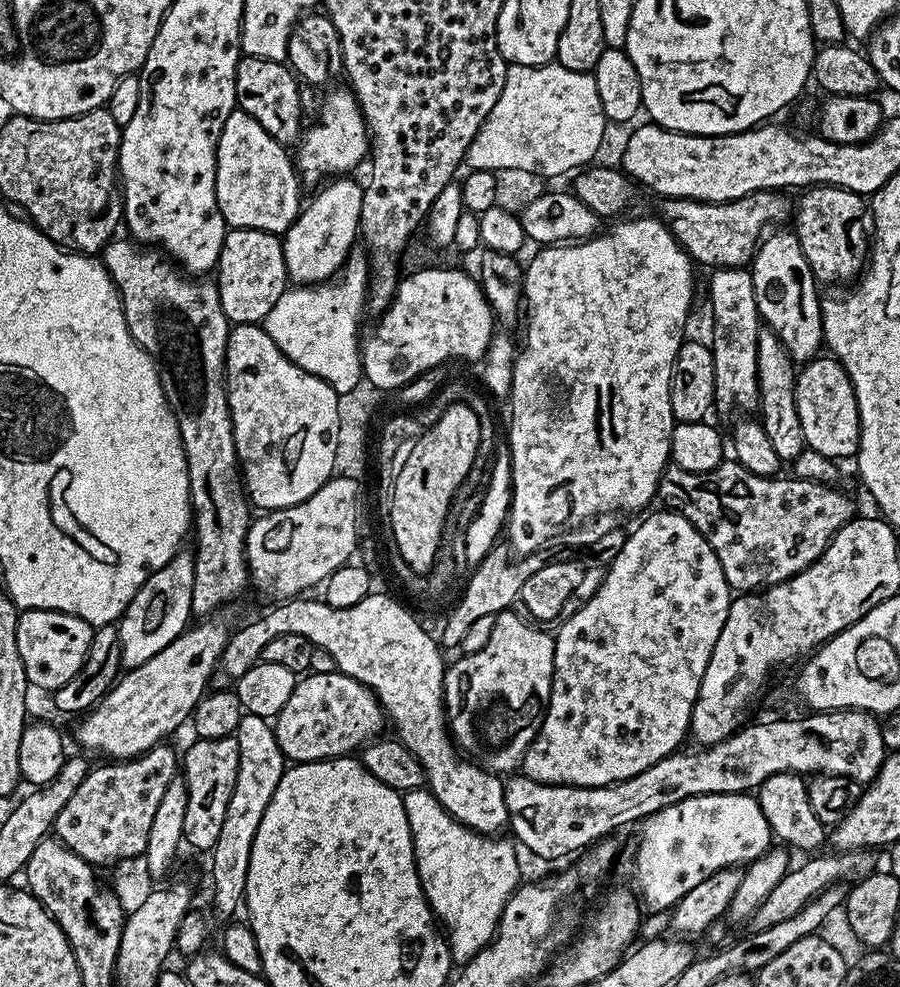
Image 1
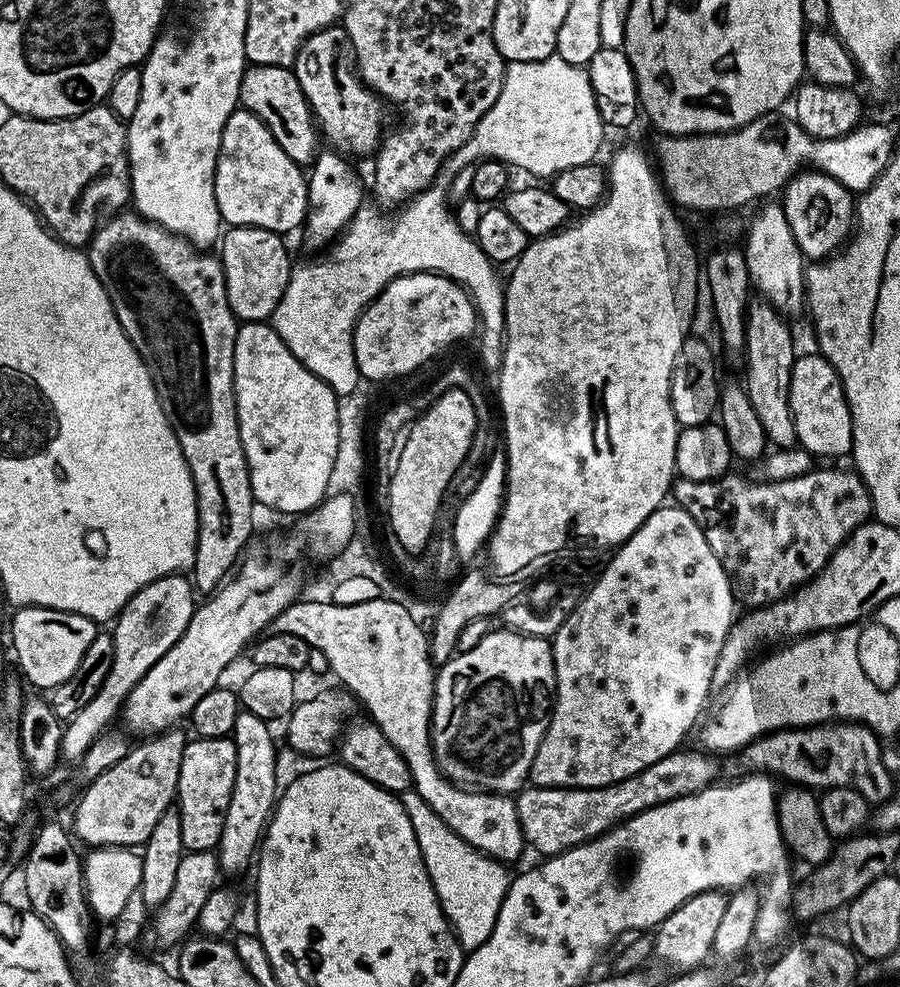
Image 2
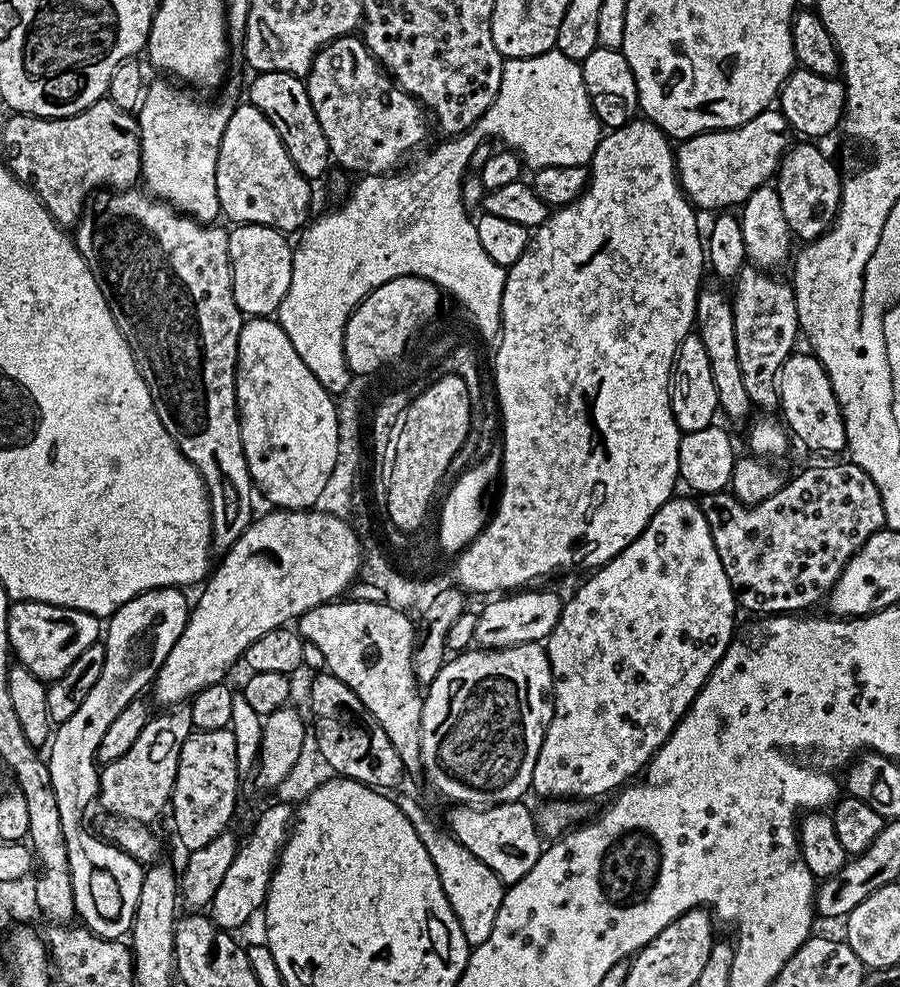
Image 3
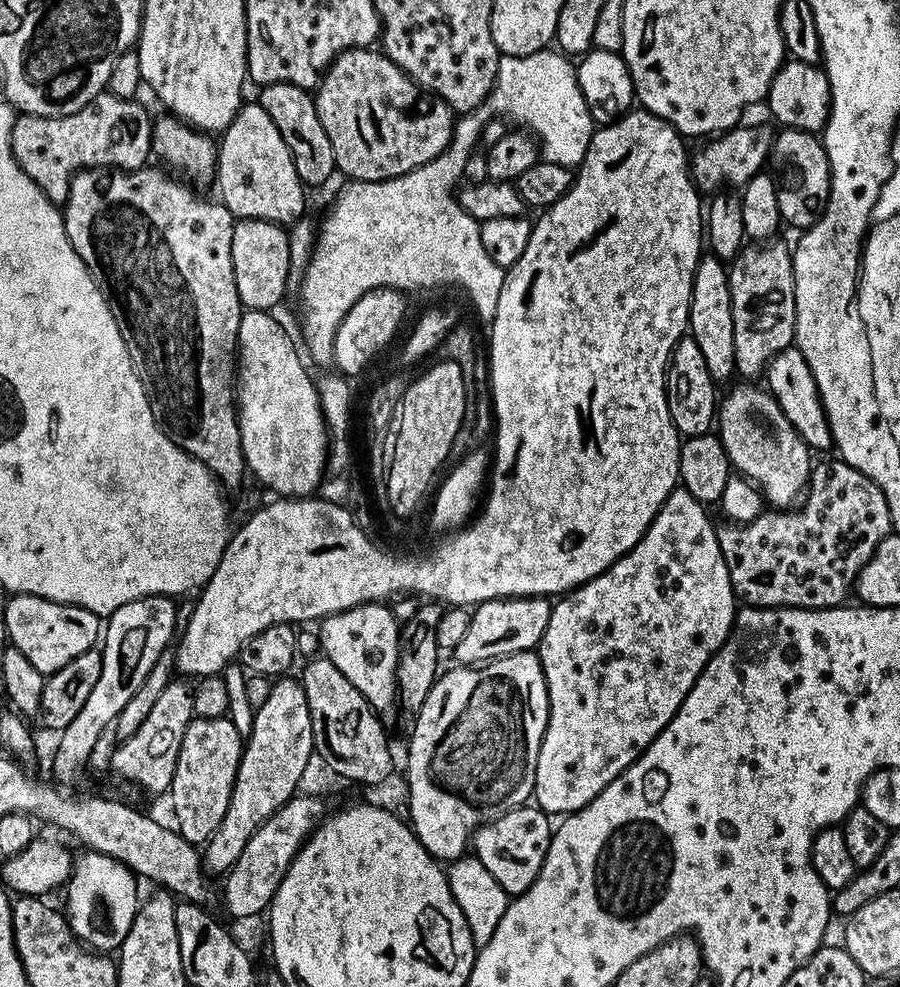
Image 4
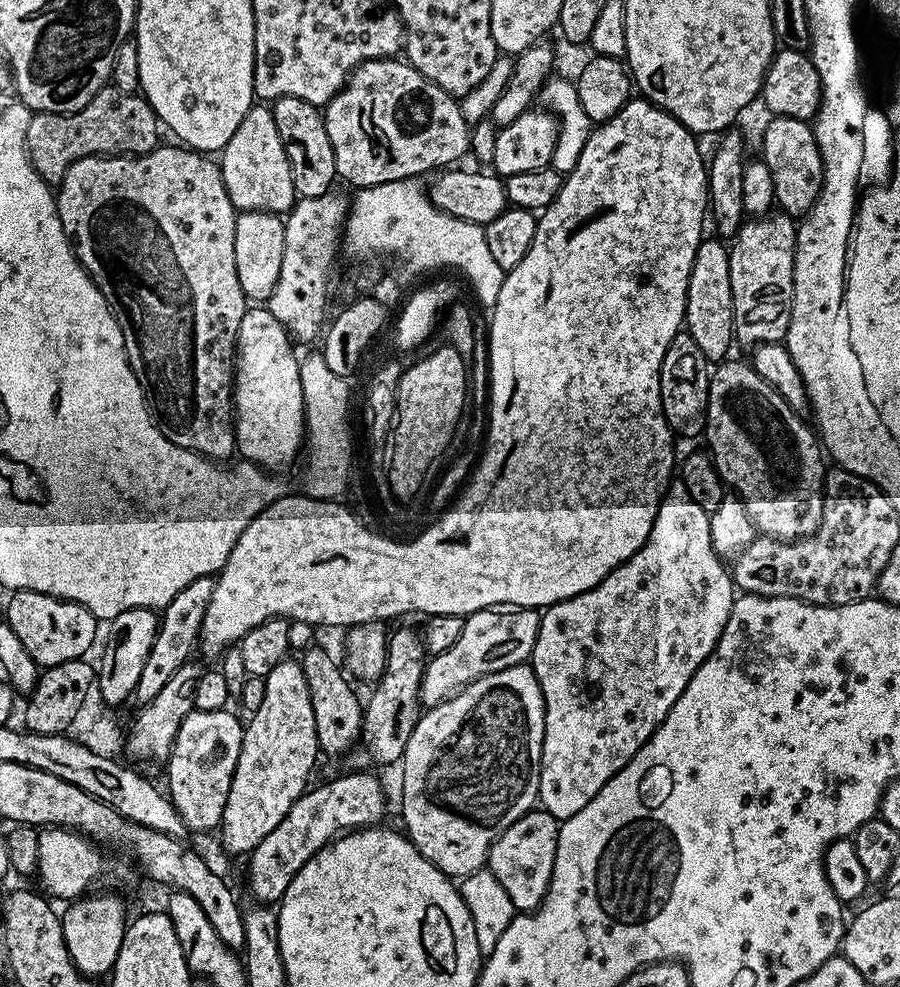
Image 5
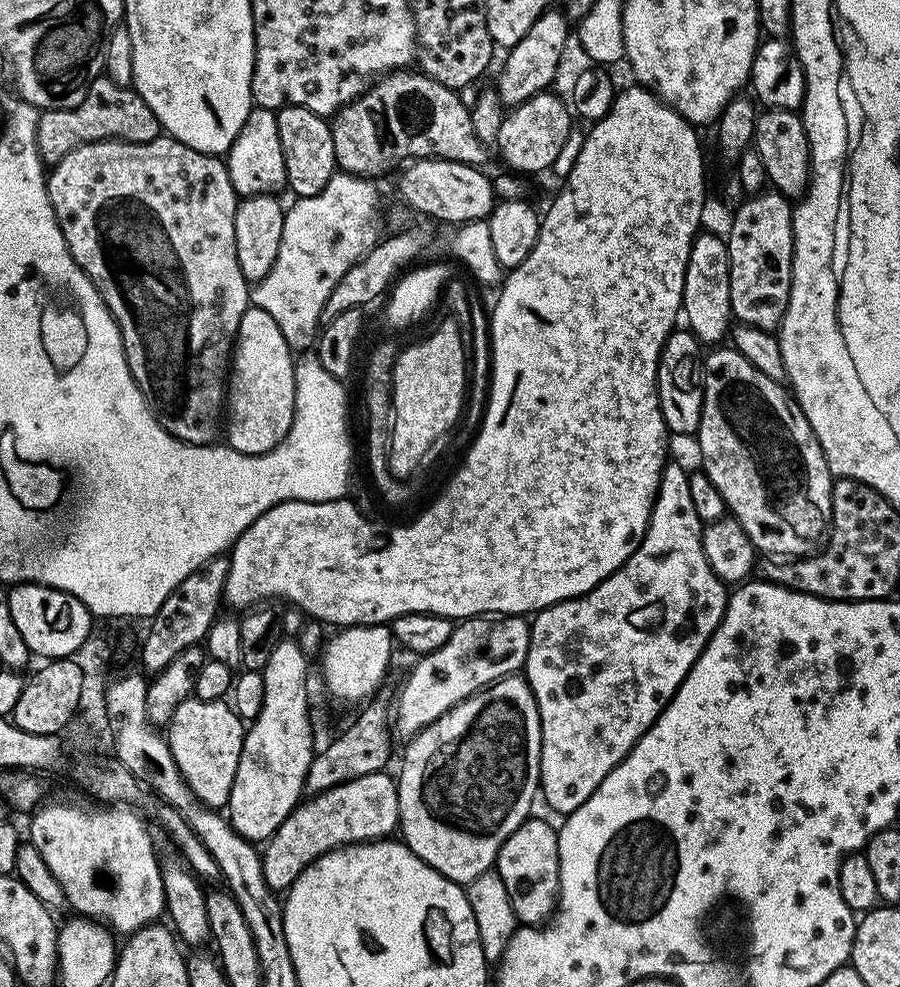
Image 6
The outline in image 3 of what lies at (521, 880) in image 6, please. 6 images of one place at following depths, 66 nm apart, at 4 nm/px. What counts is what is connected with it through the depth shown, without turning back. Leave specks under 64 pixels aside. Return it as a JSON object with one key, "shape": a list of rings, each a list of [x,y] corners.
{"shape":[[[513,802],[491,806],[452,806],[449,809],[447,831],[459,844],[466,846],[478,862],[486,862],[501,884],[513,884],[530,874],[542,851],[542,837],[531,807],[528,809],[524,802]]]}

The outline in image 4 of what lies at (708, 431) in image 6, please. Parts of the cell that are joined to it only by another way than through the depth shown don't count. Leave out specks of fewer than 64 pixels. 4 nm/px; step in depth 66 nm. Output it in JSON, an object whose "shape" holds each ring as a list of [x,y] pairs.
{"shape":[[[756,382],[739,383],[733,383],[718,404],[718,435],[729,465],[739,475],[747,476],[773,509],[791,509],[805,495],[814,467],[813,453],[798,430],[790,426],[790,418],[782,414],[782,406],[778,406],[767,387]]]}

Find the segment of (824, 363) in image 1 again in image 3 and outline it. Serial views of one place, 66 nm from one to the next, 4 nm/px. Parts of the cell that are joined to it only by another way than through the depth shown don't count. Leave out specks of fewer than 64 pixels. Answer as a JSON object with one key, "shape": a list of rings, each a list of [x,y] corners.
{"shape":[[[793,351],[780,371],[780,407],[783,423],[793,437],[796,436],[812,452],[841,452],[848,447],[846,442],[846,426],[842,418],[842,410],[838,406],[838,398],[834,394],[834,386],[830,386],[830,378],[826,370],[813,356],[811,351]]]}

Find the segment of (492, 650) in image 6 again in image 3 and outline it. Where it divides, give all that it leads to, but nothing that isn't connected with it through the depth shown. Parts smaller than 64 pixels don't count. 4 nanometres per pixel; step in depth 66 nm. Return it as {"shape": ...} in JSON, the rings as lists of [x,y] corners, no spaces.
{"shape":[[[516,590],[511,594],[500,594],[484,609],[479,609],[478,626],[474,630],[474,641],[480,648],[509,648],[519,644],[535,644],[547,641],[549,634],[554,630],[558,618],[564,609],[565,597],[556,592],[528,592],[532,590]]]}

